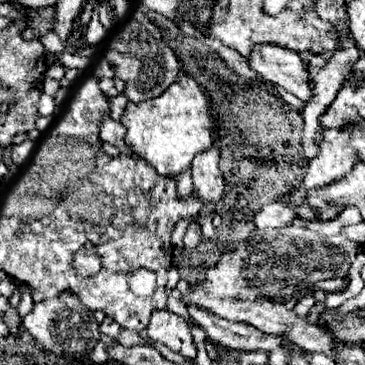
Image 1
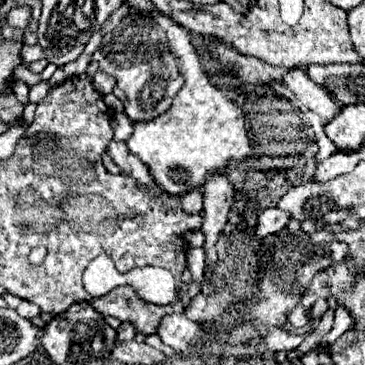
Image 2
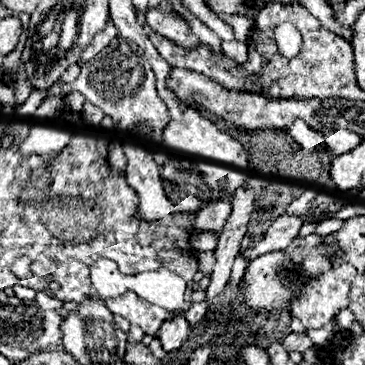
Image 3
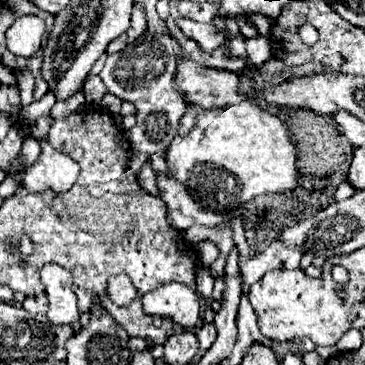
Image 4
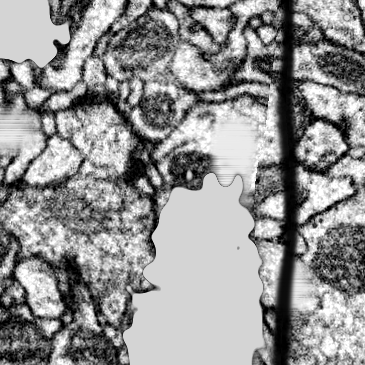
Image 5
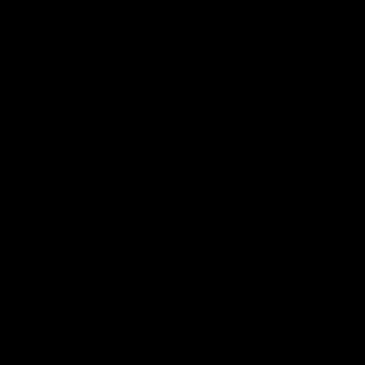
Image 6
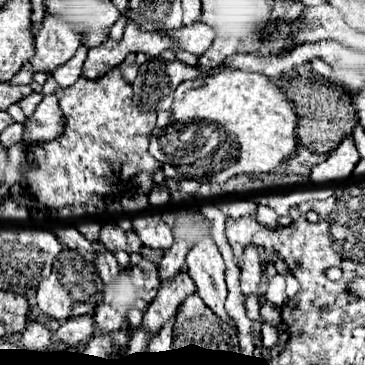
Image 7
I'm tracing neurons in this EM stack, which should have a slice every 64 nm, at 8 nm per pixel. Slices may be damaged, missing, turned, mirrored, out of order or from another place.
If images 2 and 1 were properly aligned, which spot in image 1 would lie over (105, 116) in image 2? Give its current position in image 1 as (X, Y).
(100, 102)

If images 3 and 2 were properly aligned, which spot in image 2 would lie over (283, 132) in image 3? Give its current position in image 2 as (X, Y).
(288, 93)

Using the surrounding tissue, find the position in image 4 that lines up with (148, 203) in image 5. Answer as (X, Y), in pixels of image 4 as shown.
(161, 206)

